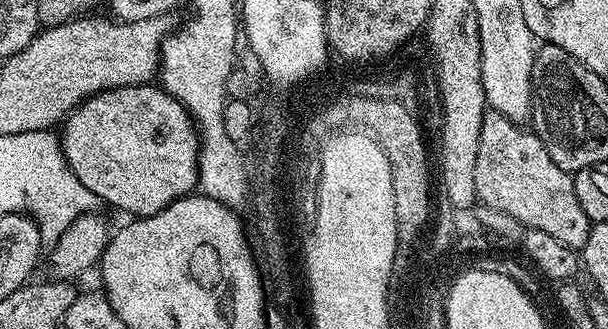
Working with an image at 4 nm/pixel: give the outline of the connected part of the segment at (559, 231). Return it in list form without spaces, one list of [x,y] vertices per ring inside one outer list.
[[[492,110],[486,111],[483,130],[479,130],[479,154],[475,154],[475,190],[477,200],[484,207],[503,210],[503,214],[519,218],[519,222],[526,228],[544,230],[571,249],[580,250],[587,242],[591,222],[583,206],[579,206],[579,198],[575,198],[572,175],[555,166],[551,154],[547,154],[536,132]]]

